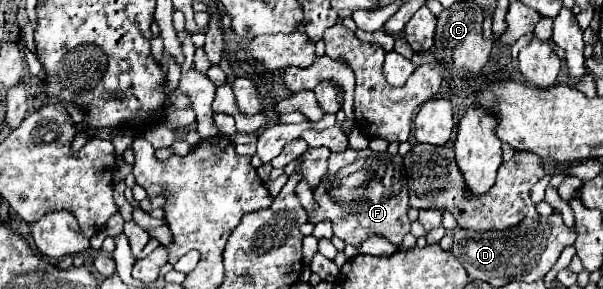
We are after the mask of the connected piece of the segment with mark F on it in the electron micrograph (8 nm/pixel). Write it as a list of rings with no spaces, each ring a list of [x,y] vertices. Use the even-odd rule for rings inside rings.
[[[346,149],[342,153],[332,153],[328,157],[328,173],[320,181],[320,185],[314,189],[314,199],[320,205],[318,211],[310,213],[308,221],[332,221],[334,235],[338,235],[342,241],[350,245],[360,245],[366,241],[368,235],[382,235],[390,243],[400,245],[404,235],[410,231],[410,219],[406,215],[408,211],[408,185],[406,185],[406,173],[402,167],[400,157],[390,157],[388,153],[372,153],[370,149],[364,151],[352,151]],[[358,169],[370,169],[368,177],[368,191],[366,195],[354,195],[350,191],[342,191],[342,179]]]

